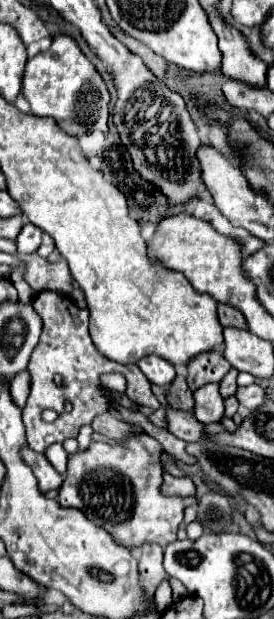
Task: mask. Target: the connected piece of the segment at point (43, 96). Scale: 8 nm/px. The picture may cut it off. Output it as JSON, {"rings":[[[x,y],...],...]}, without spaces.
{"rings":[[[55,36],[47,52],[41,52],[27,62],[21,94],[29,102],[33,114],[51,116],[57,122],[57,126],[69,136],[79,138],[81,134],[91,132],[95,128],[107,132],[111,102],[109,90],[101,74],[79,50],[71,36]]]}

